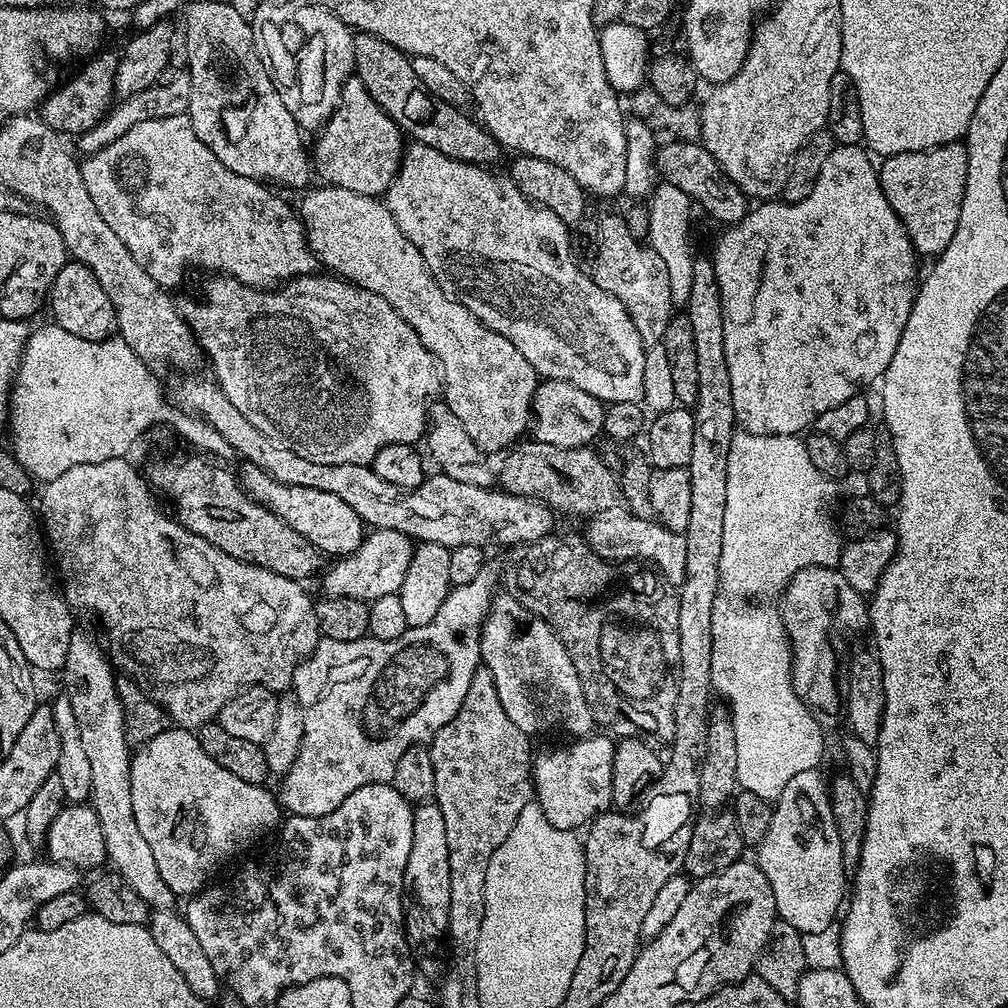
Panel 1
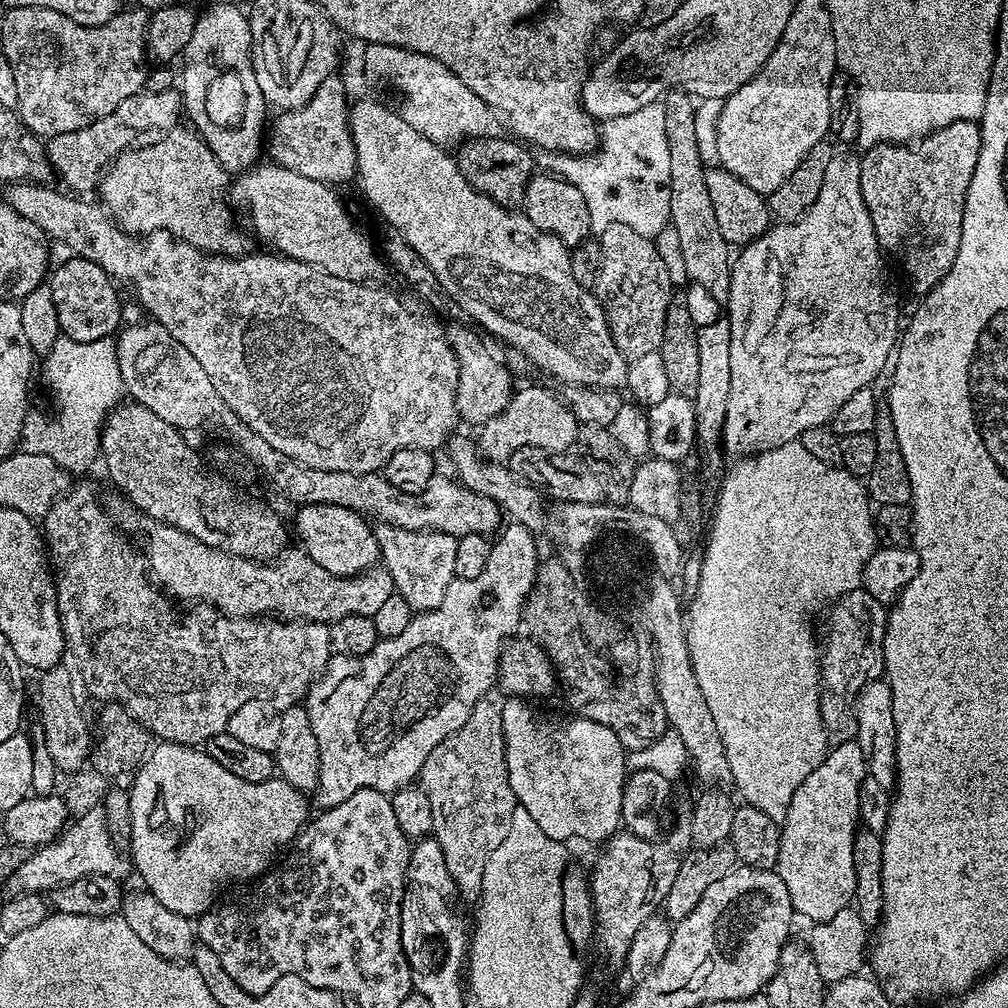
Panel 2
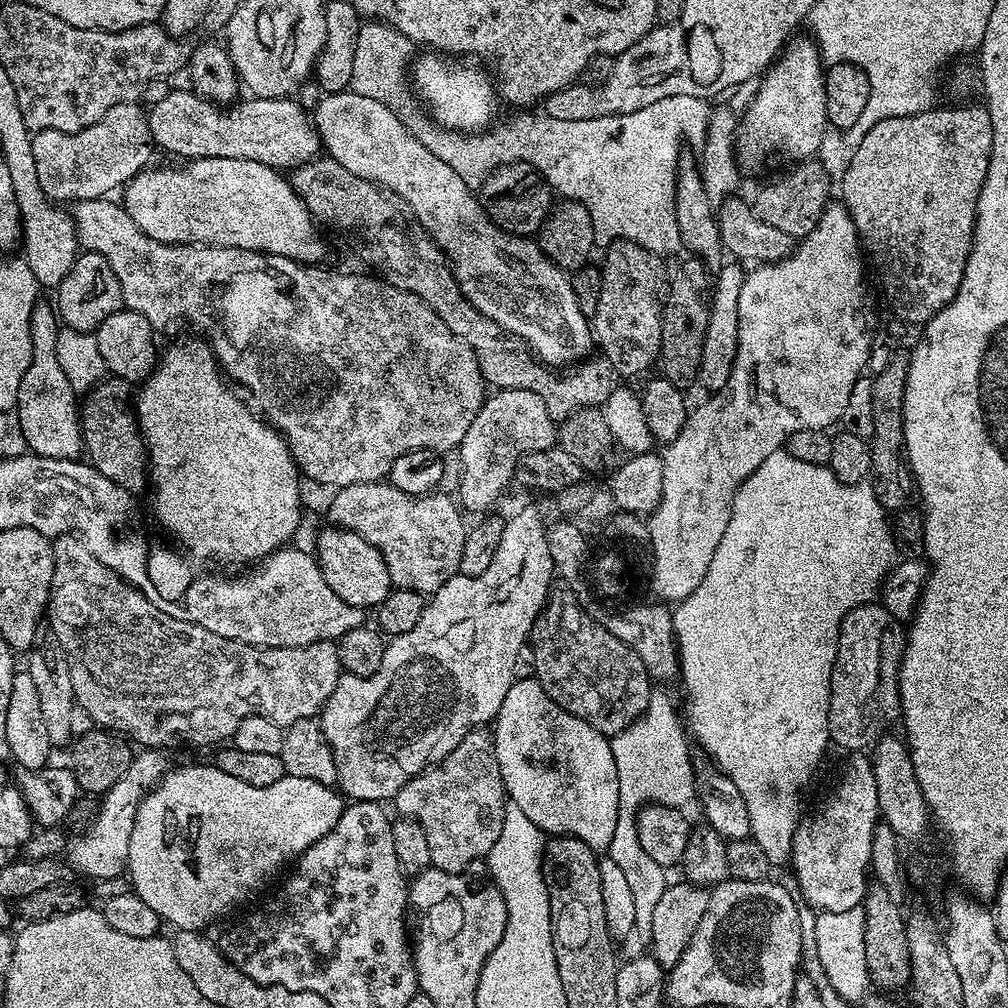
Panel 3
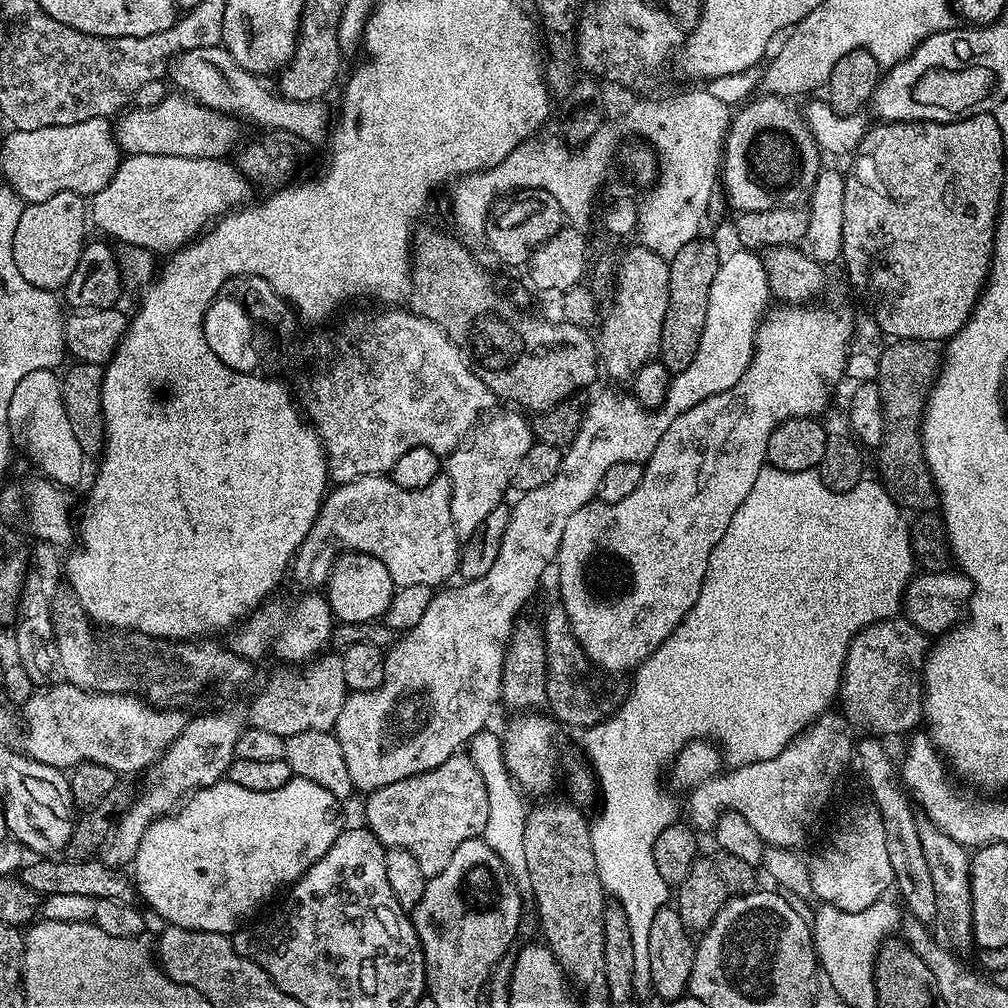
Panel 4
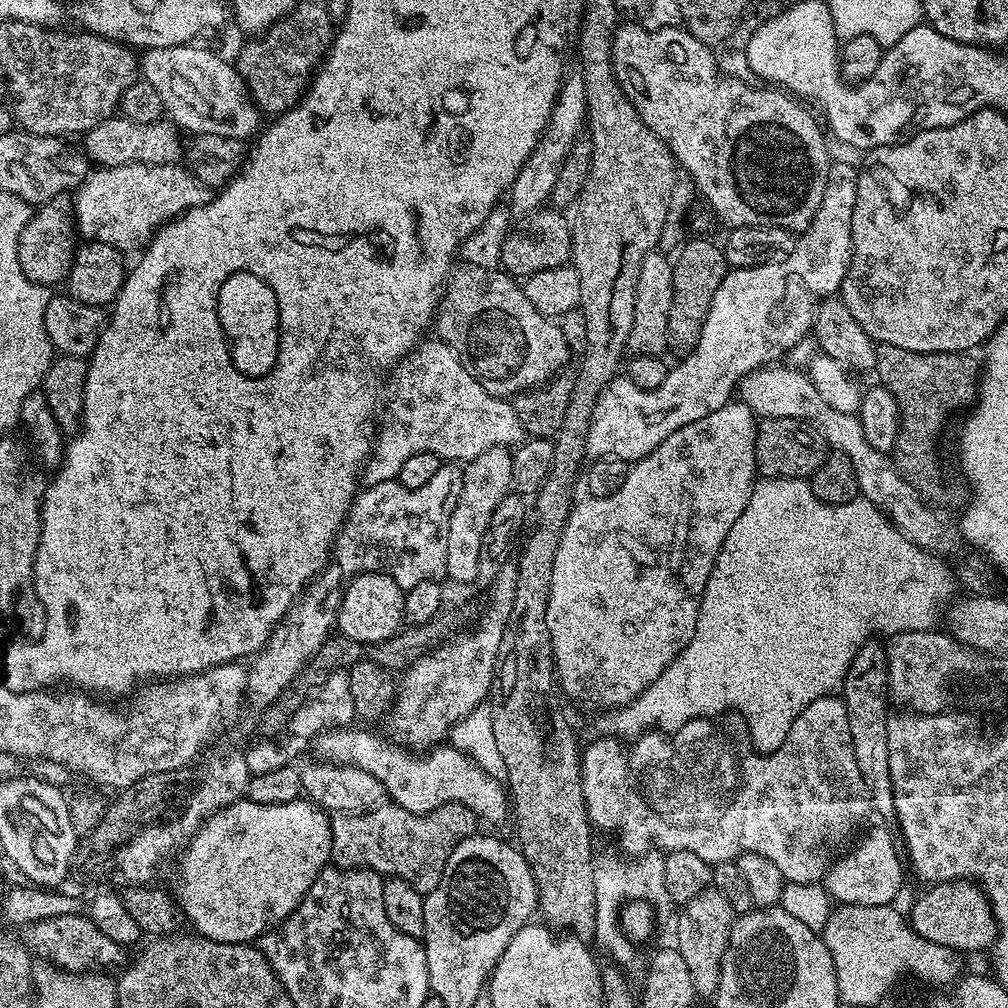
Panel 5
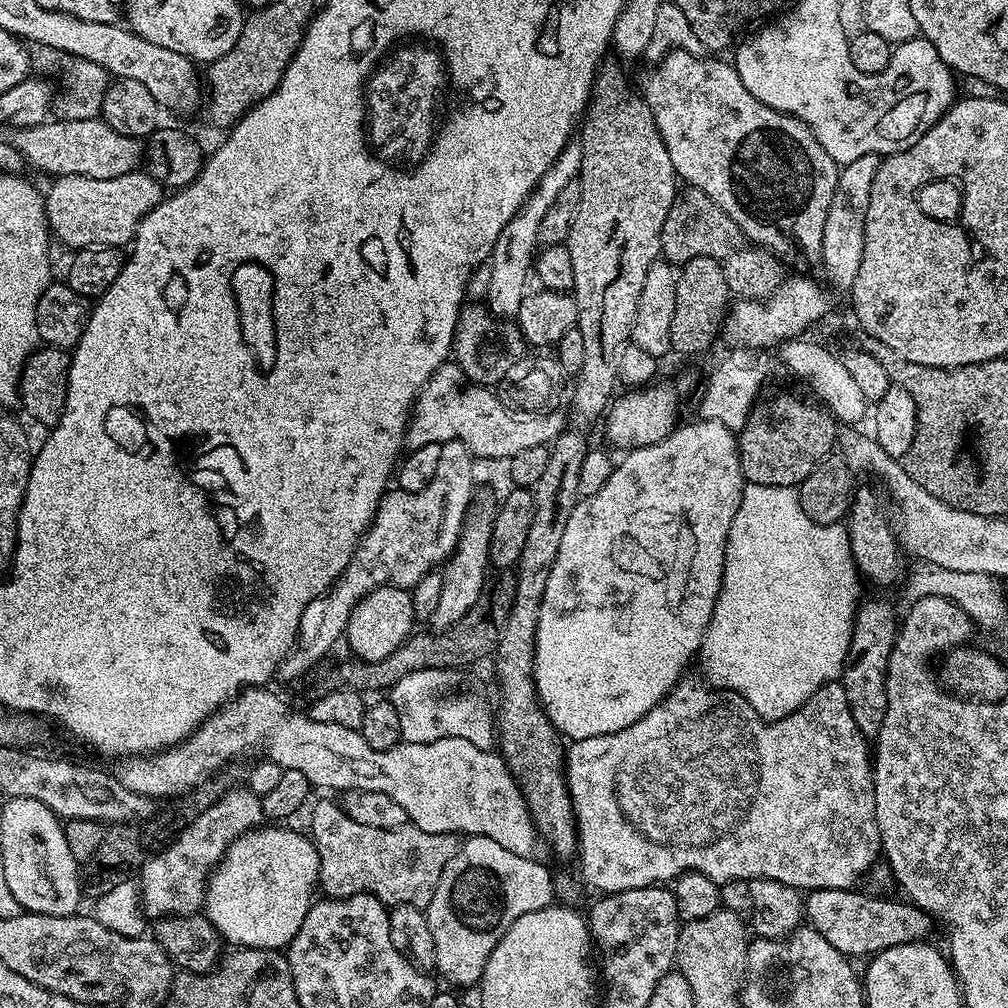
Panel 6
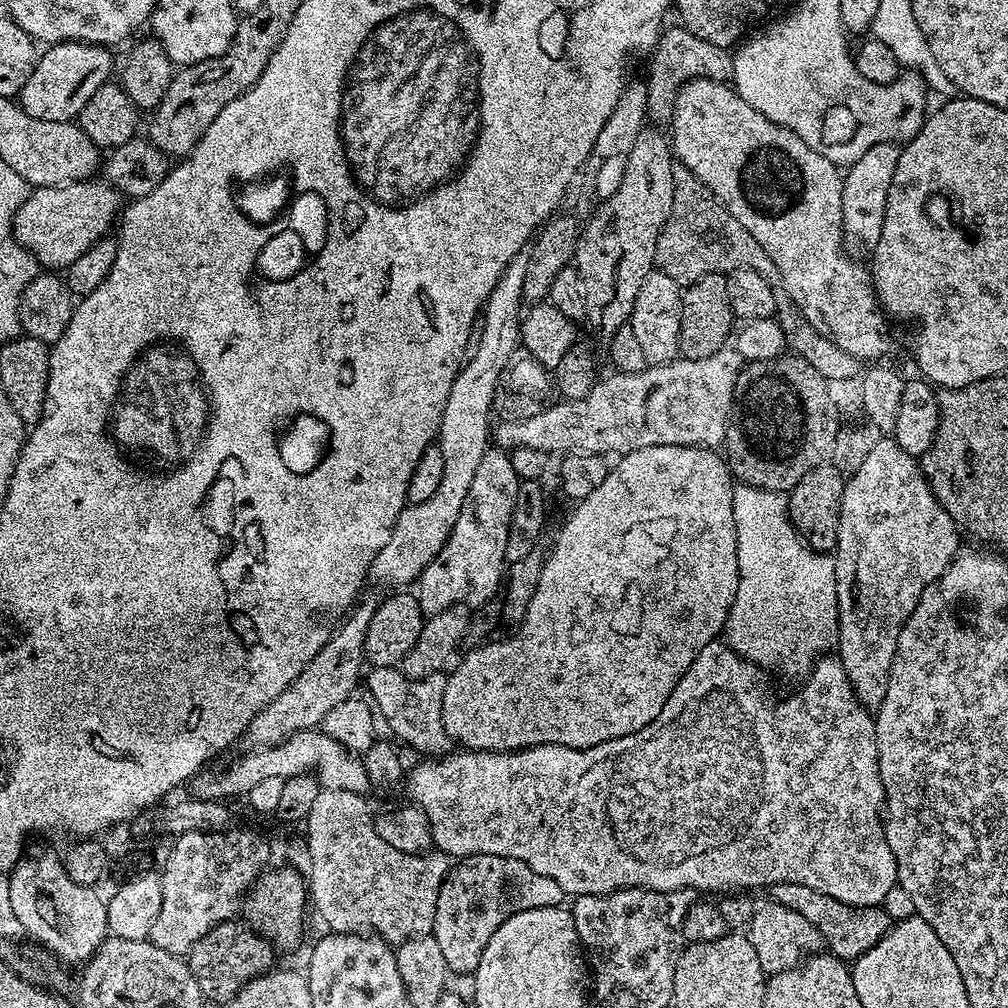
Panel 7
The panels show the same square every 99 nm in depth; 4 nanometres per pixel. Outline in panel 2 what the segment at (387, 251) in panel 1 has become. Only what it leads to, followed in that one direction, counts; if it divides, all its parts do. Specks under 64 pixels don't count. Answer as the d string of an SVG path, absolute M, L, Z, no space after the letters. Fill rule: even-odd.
M260 162L248 171L241 172L234 180L234 196L248 207L248 220L252 228L268 244L273 244L275 251L281 256L289 256L291 260L306 262L310 266L320 268L326 274L334 274L334 278L346 278L359 284L376 282L381 278L386 264L381 253L372 245L372 240L352 221L346 205L340 201L335 187L329 186L323 180L302 178L289 168L281 168L275 162ZM475 327L472 328L451 329L448 332L448 340L452 343L460 367L456 395L456 411L459 419L469 420L470 423L476 424L475 426L483 426L486 421L493 420L499 412L503 412L504 407L511 402L514 373L502 356L500 360L499 354L487 344L489 341Z

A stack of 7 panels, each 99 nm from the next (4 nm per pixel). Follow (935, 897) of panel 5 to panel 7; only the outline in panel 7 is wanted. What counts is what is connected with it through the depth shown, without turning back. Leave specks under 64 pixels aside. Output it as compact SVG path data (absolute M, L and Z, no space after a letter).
M782 882L773 884L770 888L771 899L782 902L782 906L790 906L790 910L798 910L806 922L810 922L820 932L820 939L826 945L827 951L845 962L854 962L870 946L880 941L889 928L892 927L893 917L888 917L887 907L859 908L846 906L846 902L838 902L830 898L830 894L818 894L818 890L810 886L798 886L798 882Z

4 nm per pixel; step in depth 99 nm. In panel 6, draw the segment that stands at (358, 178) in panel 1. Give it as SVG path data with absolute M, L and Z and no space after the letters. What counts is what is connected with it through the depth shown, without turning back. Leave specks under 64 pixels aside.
M102 118L94 120L61 120L49 119L38 126L18 128L11 133L10 143L25 161L28 160L40 172L49 172L49 177L85 176L86 178L122 178L122 174L130 174L141 167L146 156L146 148L137 137L118 134Z

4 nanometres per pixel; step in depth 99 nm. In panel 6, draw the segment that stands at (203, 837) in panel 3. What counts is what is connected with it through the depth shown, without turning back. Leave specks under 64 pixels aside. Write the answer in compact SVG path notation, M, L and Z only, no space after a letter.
M257 826L251 828L249 832L243 832L224 852L224 856L212 870L212 875L208 877L208 886L204 889L204 902L202 905L203 915L207 916L208 921L217 928L221 937L225 941L228 940L232 946L242 948L270 948L273 950L287 949L288 944L294 938L294 934L298 934L298 926L302 926L302 922L306 918L306 914L311 910L314 903L314 895L312 891L317 891L320 882L320 859L318 858L318 850L315 844L307 835L304 836L300 832L291 832L288 826Z

